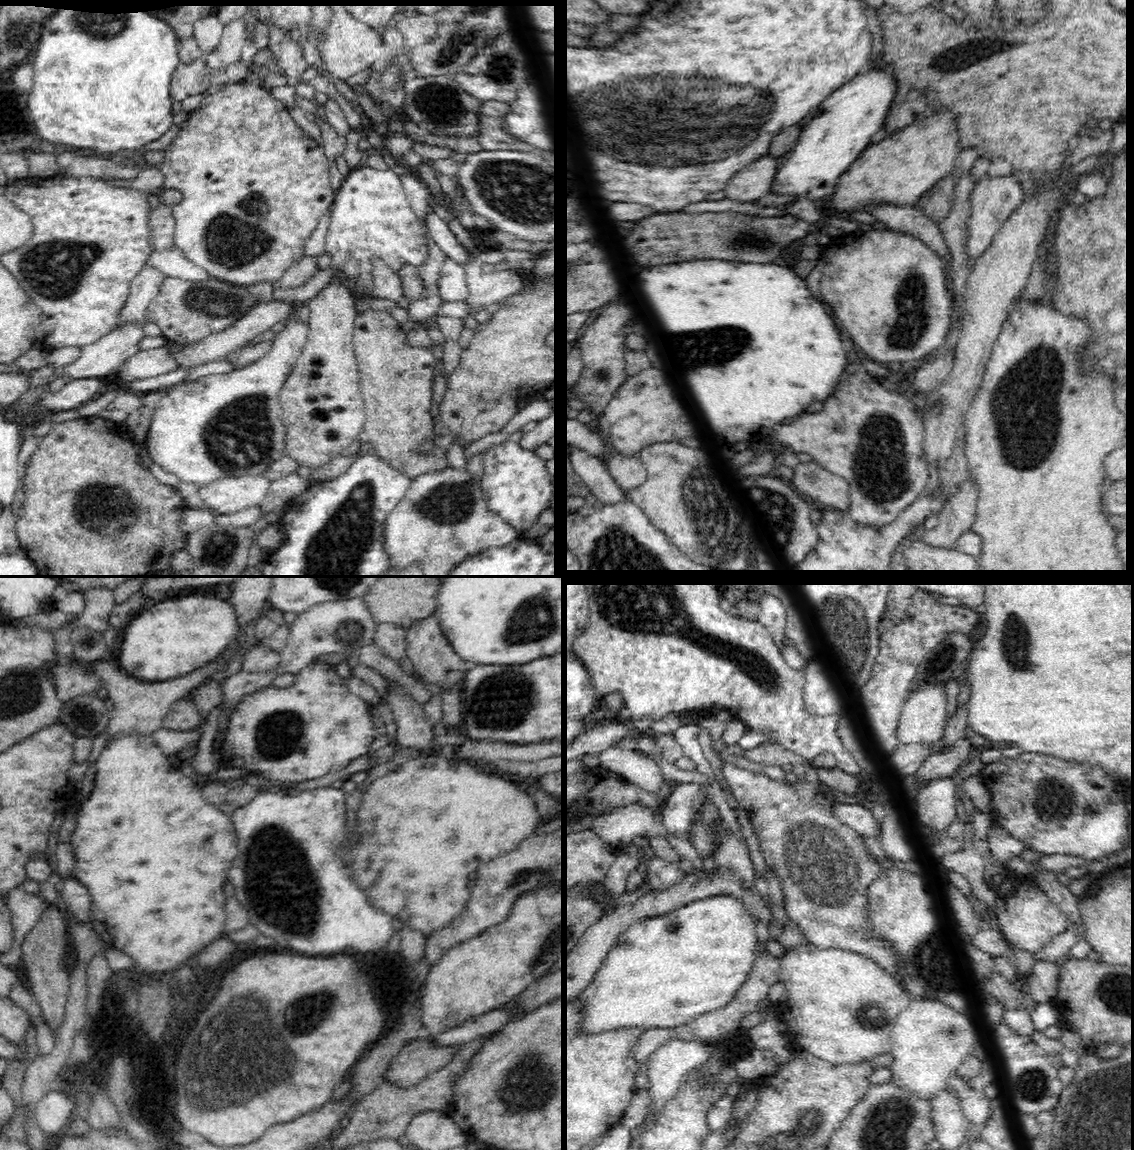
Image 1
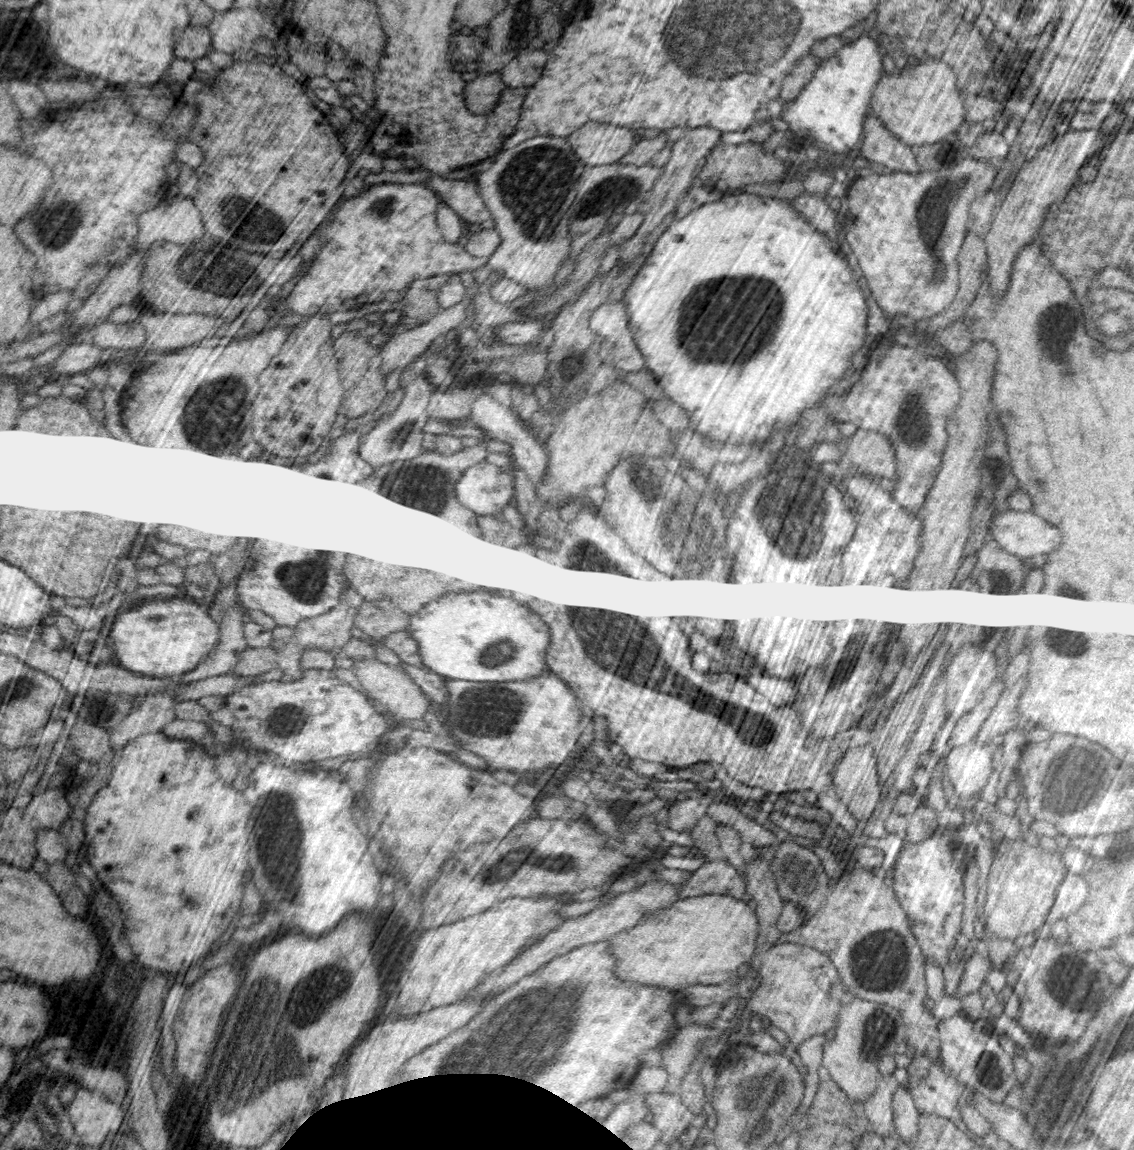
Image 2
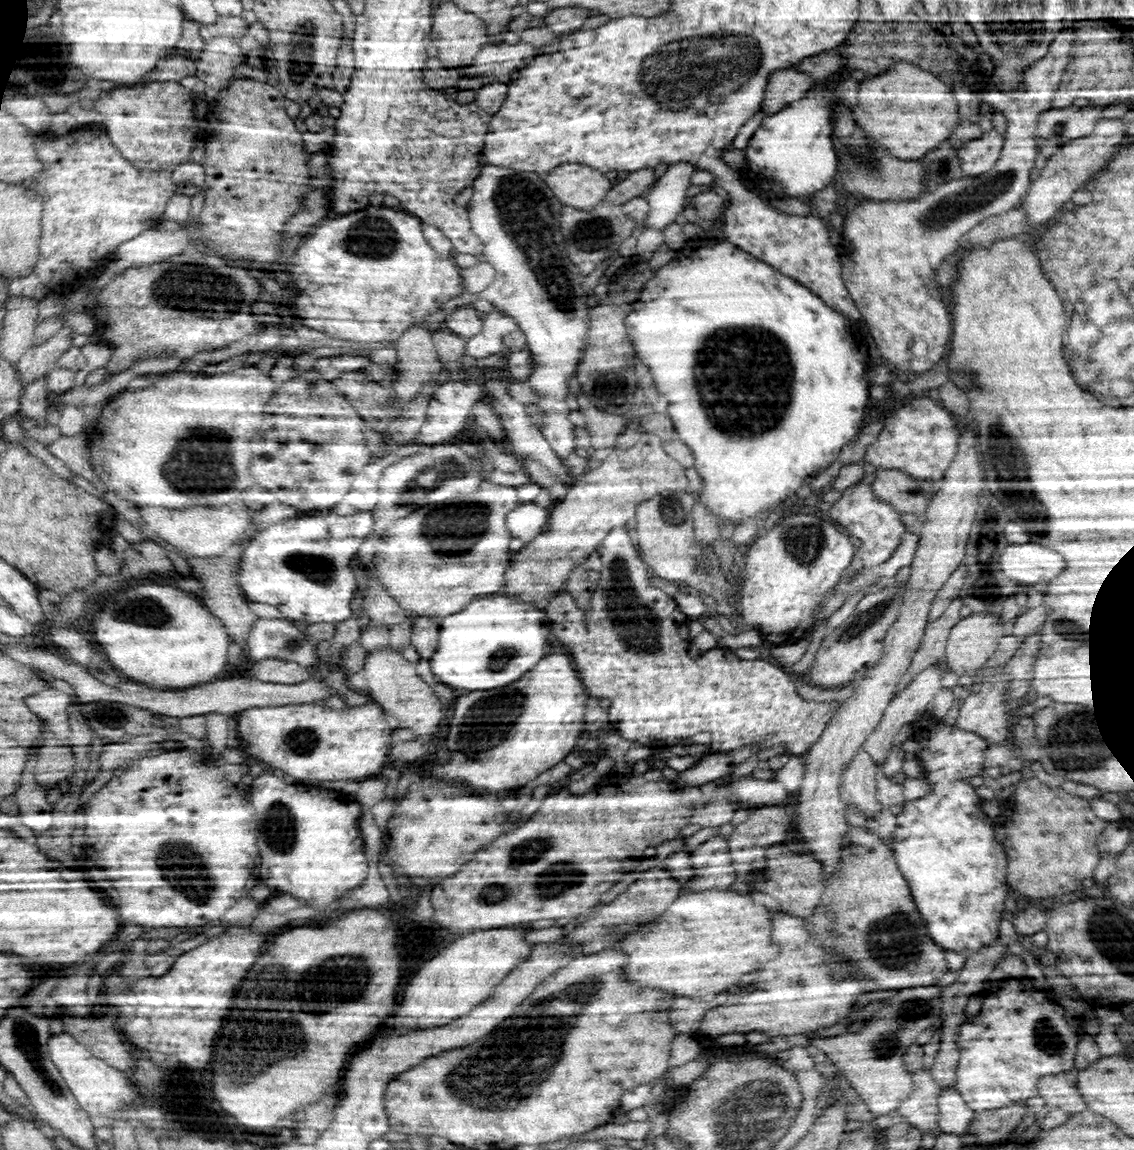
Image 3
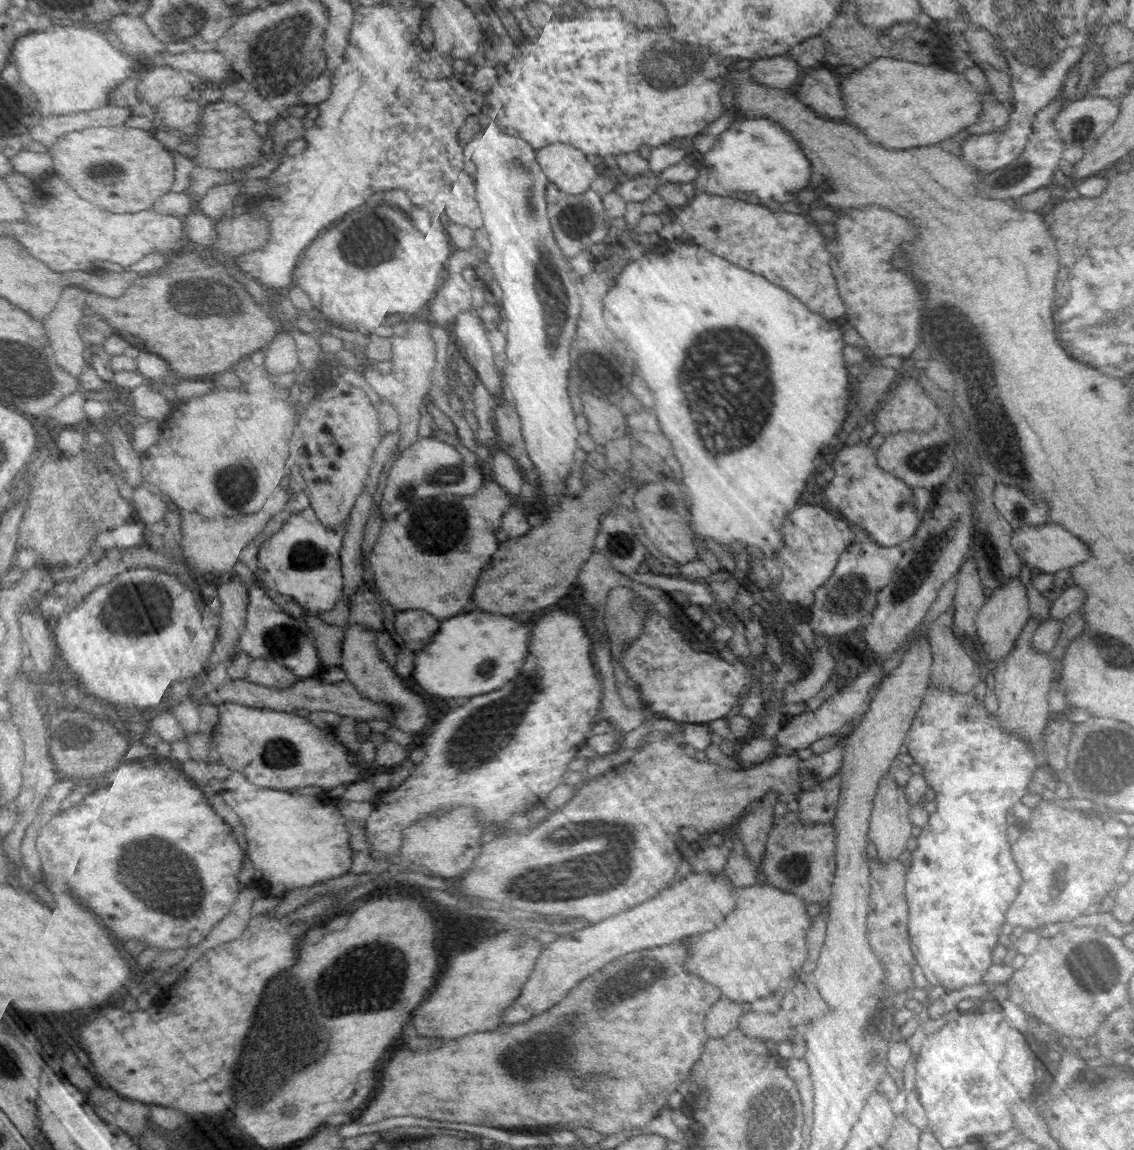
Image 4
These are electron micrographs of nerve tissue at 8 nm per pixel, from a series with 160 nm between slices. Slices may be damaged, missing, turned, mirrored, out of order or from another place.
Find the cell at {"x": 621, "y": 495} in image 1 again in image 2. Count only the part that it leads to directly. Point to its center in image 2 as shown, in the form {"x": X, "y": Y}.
{"x": 498, "y": 423}

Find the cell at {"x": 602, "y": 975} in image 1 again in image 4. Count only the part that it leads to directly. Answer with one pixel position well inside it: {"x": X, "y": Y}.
{"x": 766, "y": 937}

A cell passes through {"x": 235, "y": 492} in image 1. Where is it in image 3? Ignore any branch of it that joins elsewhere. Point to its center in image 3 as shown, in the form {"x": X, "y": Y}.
{"x": 202, "y": 531}

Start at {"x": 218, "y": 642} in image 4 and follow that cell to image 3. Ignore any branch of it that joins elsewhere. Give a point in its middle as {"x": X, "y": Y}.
{"x": 224, "y": 601}

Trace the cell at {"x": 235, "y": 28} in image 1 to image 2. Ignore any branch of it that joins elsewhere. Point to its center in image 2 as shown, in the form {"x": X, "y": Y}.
{"x": 236, "y": 31}

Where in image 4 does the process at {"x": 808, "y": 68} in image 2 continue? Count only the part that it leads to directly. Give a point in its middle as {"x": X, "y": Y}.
{"x": 777, "y": 73}

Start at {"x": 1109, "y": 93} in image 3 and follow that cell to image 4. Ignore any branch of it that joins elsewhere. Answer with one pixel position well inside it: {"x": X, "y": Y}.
{"x": 1120, "y": 45}

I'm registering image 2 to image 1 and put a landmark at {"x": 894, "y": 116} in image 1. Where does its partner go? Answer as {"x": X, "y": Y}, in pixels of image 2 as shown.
{"x": 902, "y": 69}

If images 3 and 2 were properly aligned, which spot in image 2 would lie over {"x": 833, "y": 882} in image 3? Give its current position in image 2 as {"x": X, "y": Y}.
{"x": 832, "y": 904}

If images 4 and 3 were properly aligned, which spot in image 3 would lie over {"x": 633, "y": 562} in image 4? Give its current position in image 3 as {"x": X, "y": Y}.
{"x": 623, "y": 572}

